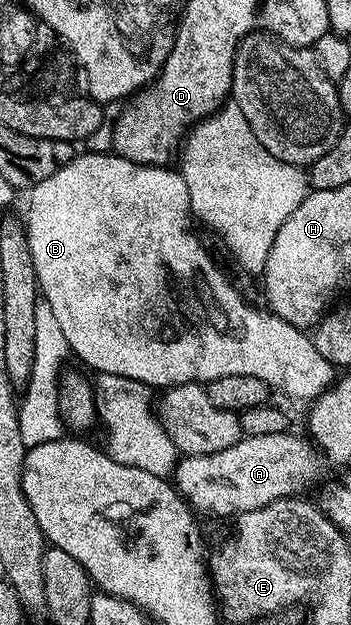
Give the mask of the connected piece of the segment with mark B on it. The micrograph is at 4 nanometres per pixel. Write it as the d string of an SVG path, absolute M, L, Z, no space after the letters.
M83 151L76 155L72 161L65 163L61 171L53 171L49 179L32 185L29 190L31 202L27 205L27 217L25 216L25 228L29 239L29 251L33 255L33 267L39 280L40 294L53 307L53 316L57 324L61 326L61 332L67 340L68 350L75 353L91 369L96 369L99 375L109 377L128 377L134 381L140 381L143 385L154 387L163 385L194 385L206 383L213 379L221 379L221 375L257 375L272 390L280 389L299 401L314 402L316 397L330 389L333 384L333 367L317 351L314 340L304 330L295 325L285 323L285 319L276 317L270 311L262 313L259 309L247 305L247 301L231 286L231 281L215 266L215 261L210 257L208 246L204 245L198 236L190 233L193 214L191 200L189 199L189 187L185 187L185 179L182 172L171 170L171 167L157 165L138 165L136 161L130 161L124 157L110 153L92 153Z

